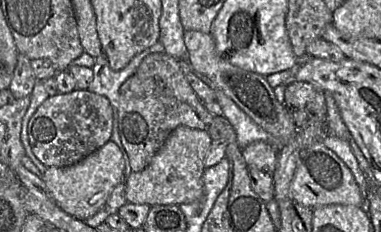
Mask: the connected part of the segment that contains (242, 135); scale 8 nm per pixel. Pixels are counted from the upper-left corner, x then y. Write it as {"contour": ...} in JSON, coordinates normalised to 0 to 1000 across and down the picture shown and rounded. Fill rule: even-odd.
{"contour":[[[564,388],[564,405],[570,444],[583,466],[585,500],[598,513],[617,556],[622,621],[633,642],[659,616],[688,608],[714,625],[730,655],[735,651],[738,616],[672,534],[588,397]]]}

